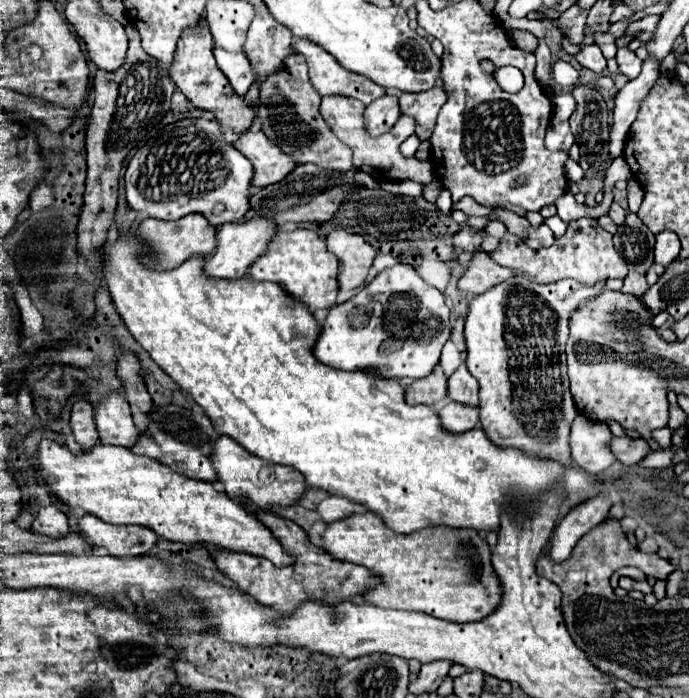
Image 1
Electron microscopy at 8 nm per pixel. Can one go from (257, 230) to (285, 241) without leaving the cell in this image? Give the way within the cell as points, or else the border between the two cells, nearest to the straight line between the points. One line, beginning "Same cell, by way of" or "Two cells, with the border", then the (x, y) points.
Two cells, with the border (246, 275), (248, 267), (261, 254), (265, 253), (271, 238), (278, 232), (278, 229)

